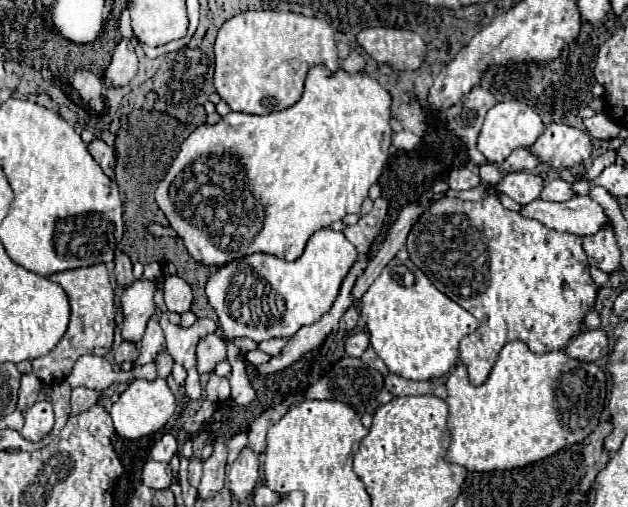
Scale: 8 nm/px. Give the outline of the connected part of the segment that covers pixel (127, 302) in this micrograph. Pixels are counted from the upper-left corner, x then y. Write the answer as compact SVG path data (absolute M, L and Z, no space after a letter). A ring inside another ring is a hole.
M137 280L129 288L125 288L121 296L121 306L123 306L123 326L121 326L121 336L127 342L141 342L147 320L155 312L155 302L153 302L153 292L155 292L155 280Z

